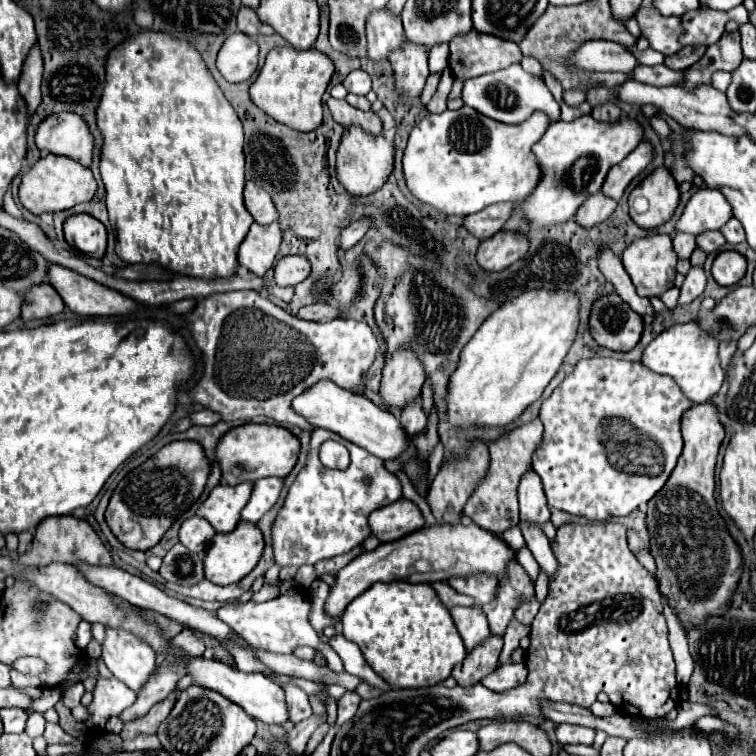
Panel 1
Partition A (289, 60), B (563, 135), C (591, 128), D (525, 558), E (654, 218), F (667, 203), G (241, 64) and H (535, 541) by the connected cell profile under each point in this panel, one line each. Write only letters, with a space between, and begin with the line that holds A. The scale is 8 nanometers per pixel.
A
B C
D
E F
G
H

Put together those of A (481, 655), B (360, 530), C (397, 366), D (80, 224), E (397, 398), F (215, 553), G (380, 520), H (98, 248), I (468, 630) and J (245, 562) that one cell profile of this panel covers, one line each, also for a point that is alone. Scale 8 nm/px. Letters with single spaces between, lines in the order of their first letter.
A
B
C E
D H
F J
G
I

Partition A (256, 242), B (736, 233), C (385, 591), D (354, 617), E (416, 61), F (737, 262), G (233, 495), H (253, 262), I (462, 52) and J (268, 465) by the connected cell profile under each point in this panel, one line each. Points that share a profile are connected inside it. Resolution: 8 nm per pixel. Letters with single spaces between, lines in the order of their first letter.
A H
B
C D
E
F
G
I
J

